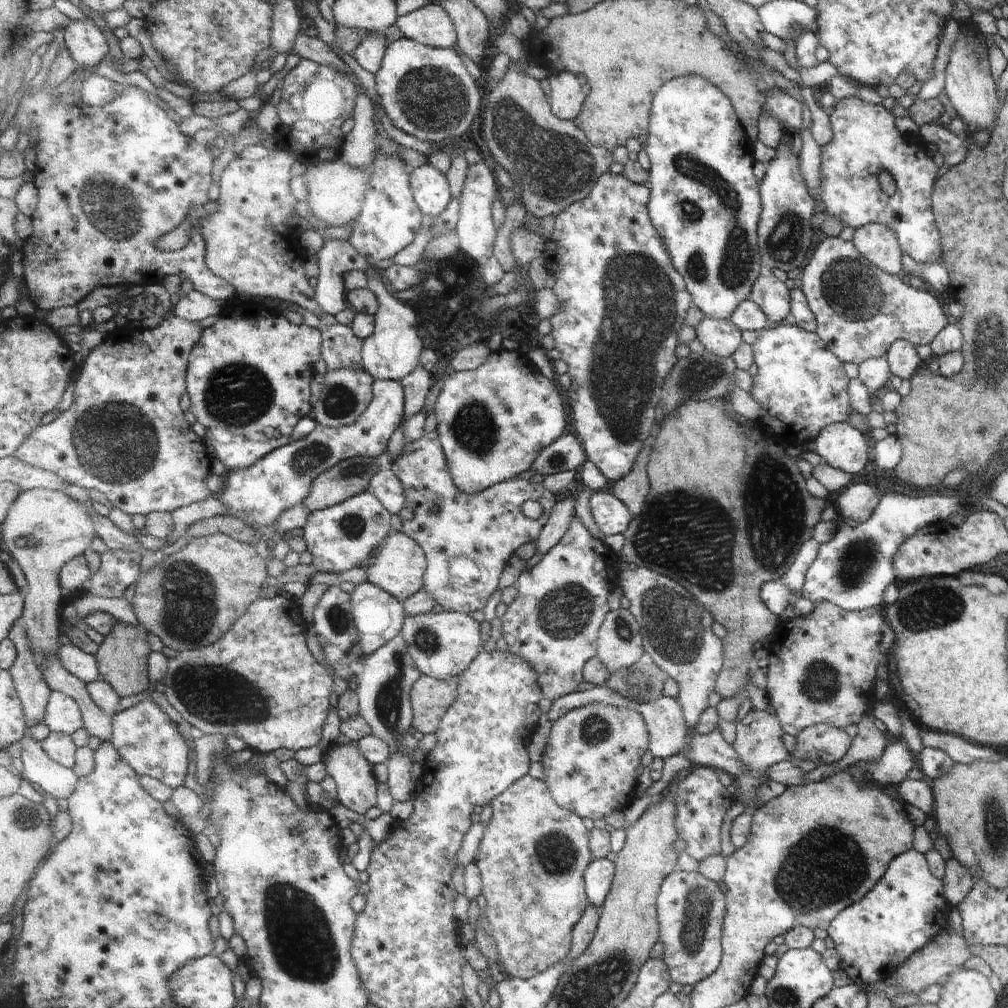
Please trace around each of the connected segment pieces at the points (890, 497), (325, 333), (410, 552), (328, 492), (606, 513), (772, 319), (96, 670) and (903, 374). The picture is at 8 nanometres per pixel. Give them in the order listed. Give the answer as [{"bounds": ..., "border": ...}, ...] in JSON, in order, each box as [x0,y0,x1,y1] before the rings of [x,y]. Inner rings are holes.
[{"bounds":[798,480,967,611],"border":[[[862,480],[837,492],[830,497],[830,501],[836,508],[838,518],[851,518],[859,524],[852,528],[844,522],[836,522],[833,538],[818,546],[815,560],[805,571],[798,596],[812,603],[827,601],[848,611],[881,607],[881,593],[890,582],[895,583],[890,558],[895,554],[897,546],[913,536],[917,529],[945,520],[953,512],[965,514],[967,507],[957,497],[949,495],[909,497],[887,492],[878,496],[874,488]]]},{"bounds":[322,325,363,371],"border":[[[330,325],[322,330],[322,358],[328,371],[353,368],[363,362],[361,340],[352,327]]]},{"bounds":[364,532,428,603],"border":[[[396,532],[386,538],[385,544],[380,548],[379,552],[371,558],[371,563],[364,568],[368,576],[368,580],[373,584],[380,586],[383,590],[396,596],[402,603],[416,592],[424,588],[424,576],[428,570],[428,558],[424,548],[415,539],[412,539],[404,532]]]},{"bounds":[303,457,381,512],"border":[[[353,457],[344,460],[316,478],[312,493],[303,504],[307,505],[308,509],[311,509],[313,512],[338,505],[351,497],[368,492],[372,484],[372,478],[375,477],[380,470],[381,466],[379,466],[379,458],[377,457]]]},{"bounds":[589,491,633,535],"border":[[[594,491],[589,500],[592,516],[604,535],[623,534],[632,524],[633,512],[617,495]]]},{"bounds":[748,271,790,327],"border":[[[765,271],[756,278],[748,298],[765,315],[767,327],[785,324],[786,316],[790,313],[790,290],[783,281]]]},{"bounds":[57,642,103,684],"border":[[[71,642],[61,646],[57,658],[65,670],[87,684],[103,678],[96,655],[81,650],[81,647],[75,646]]]},{"bounds":[885,339,928,380],"border":[[[901,339],[893,341],[886,350],[885,360],[888,364],[890,374],[894,374],[901,380],[911,380],[916,370],[928,364],[921,359],[915,352],[914,346]]]}]

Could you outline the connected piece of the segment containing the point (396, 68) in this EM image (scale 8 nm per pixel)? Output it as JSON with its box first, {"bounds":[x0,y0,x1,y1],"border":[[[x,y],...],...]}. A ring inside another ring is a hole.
{"bounds":[375,37,486,143],"border":[[[407,37],[398,41],[390,41],[382,67],[375,75],[375,80],[375,89],[381,98],[380,104],[393,126],[422,141],[443,143],[462,137],[475,122],[477,114],[480,115],[483,112],[486,88],[482,83],[473,80],[463,58],[459,56],[455,48],[432,47]]]}

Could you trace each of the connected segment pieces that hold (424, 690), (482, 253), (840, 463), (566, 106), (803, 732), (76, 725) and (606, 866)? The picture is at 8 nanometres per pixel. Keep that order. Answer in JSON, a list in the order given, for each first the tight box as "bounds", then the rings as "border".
[{"bounds":[412,675,459,735],"border":[[[423,675],[415,682],[412,688],[413,730],[423,735],[436,733],[442,718],[456,704],[459,686],[459,677],[443,680]]]},{"bounds":[455,161,497,262],"border":[[[484,161],[472,164],[468,170],[466,186],[461,196],[461,207],[455,230],[458,234],[460,248],[475,261],[483,262],[494,255],[494,246],[497,242],[497,228],[491,216],[491,202],[495,198],[497,184],[493,180],[493,171]]]},{"bounds":[810,422,870,474],"border":[[[847,422],[824,426],[810,447],[822,461],[847,474],[859,474],[870,459],[862,433]]]},{"bounds":[548,71,585,120],"border":[[[557,71],[548,79],[554,113],[560,119],[575,120],[585,104],[583,85],[579,82],[579,78],[569,71]]]},{"bounds":[791,723,851,766],"border":[[[817,723],[801,729],[795,736],[791,761],[809,760],[815,766],[831,765],[838,761],[849,748],[851,739],[843,729]]]},{"bounds":[44,691,85,735],"border":[[[52,691],[50,694],[44,721],[52,731],[68,735],[85,726],[78,702],[63,691]]]},{"bounds":[585,859,616,907],"border":[[[595,859],[585,871],[586,893],[588,902],[596,907],[602,907],[612,889],[616,875],[616,864],[604,859]]]}]

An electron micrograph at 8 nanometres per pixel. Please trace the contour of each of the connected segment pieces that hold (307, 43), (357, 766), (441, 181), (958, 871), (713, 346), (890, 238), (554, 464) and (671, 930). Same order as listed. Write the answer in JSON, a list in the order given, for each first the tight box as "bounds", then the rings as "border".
[{"bounds":[291,32,352,75],"border":[[[305,32],[297,35],[291,53],[297,54],[301,59],[311,59],[324,65],[337,67],[340,71],[352,75],[343,60],[323,40],[318,37],[307,36]]]},{"bounds":[325,742,380,814],"border":[[[356,742],[351,745],[333,744],[325,753],[328,761],[325,763],[327,774],[338,784],[338,800],[343,806],[367,814],[373,806],[378,806],[378,790],[380,782],[373,776],[372,764],[360,753]]]},{"bounds":[410,162,452,217],"border":[[[426,162],[411,169],[410,185],[417,206],[425,215],[436,217],[447,210],[452,188],[448,175],[439,167]]]},{"bounds":[940,858,972,907],"border":[[[951,858],[945,861],[944,875],[940,881],[943,885],[943,896],[951,907],[959,904],[972,889],[972,877],[958,860]]]},{"bounds":[694,317,740,360],"border":[[[705,317],[694,327],[697,343],[702,350],[724,360],[740,347],[740,330],[729,320]]]},{"bounds":[852,223,902,276],"border":[[[867,223],[852,232],[852,245],[866,261],[890,275],[902,276],[901,249],[895,233],[881,223]]]},{"bounds":[531,434,587,476],"border":[[[575,434],[561,435],[561,438],[538,454],[531,470],[544,476],[563,471],[576,471],[581,469],[587,459],[584,446]]]},{"bounds":[658,871,723,985],"border":[[[673,871],[661,887],[658,898],[658,919],[660,920],[660,942],[663,943],[664,959],[670,968],[672,980],[682,985],[692,984],[707,978],[719,964],[722,948],[719,948],[719,938],[722,933],[723,894],[719,892],[717,884],[701,876],[698,871]]]}]

